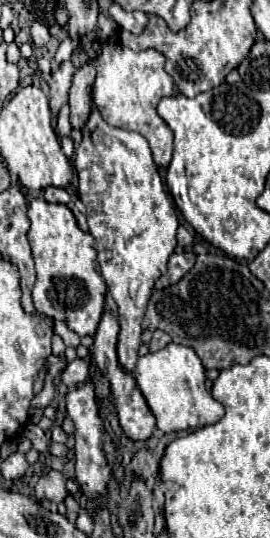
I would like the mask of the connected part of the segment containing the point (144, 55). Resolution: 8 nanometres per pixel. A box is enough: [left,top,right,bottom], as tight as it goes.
[95,41,175,167]

